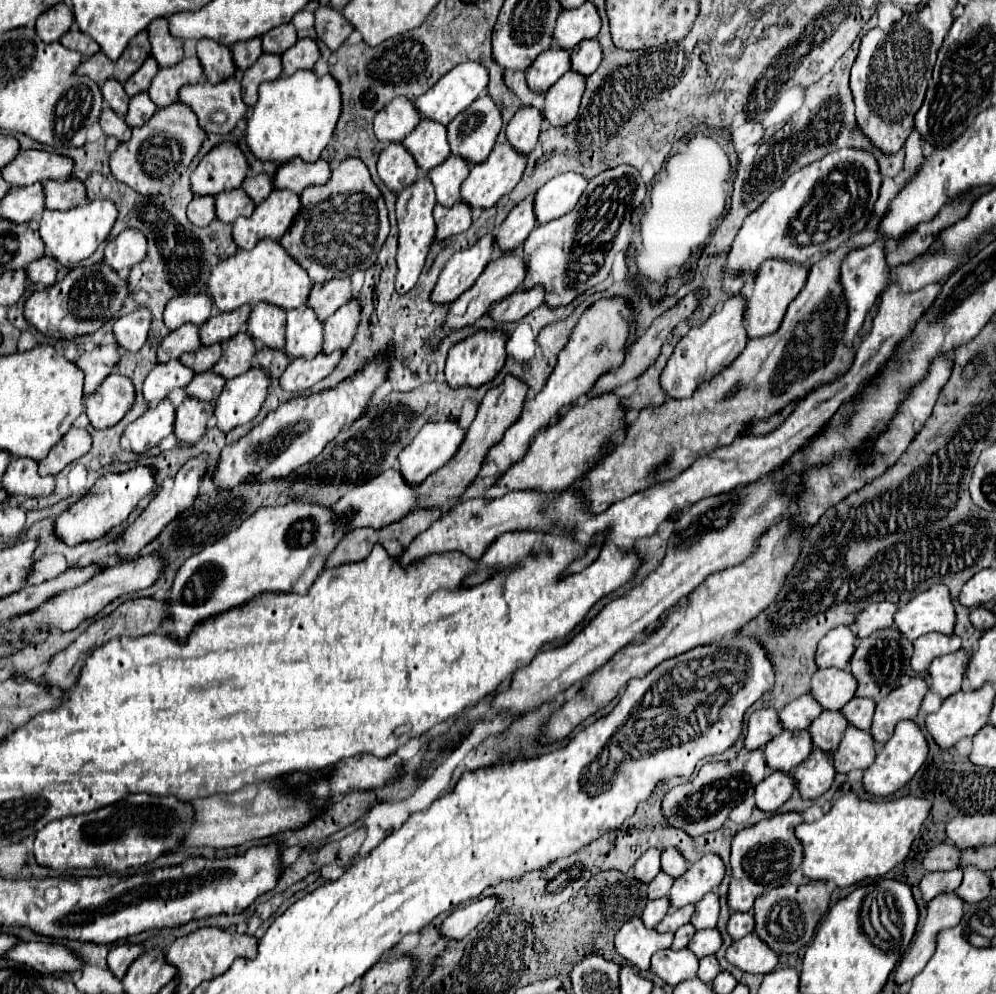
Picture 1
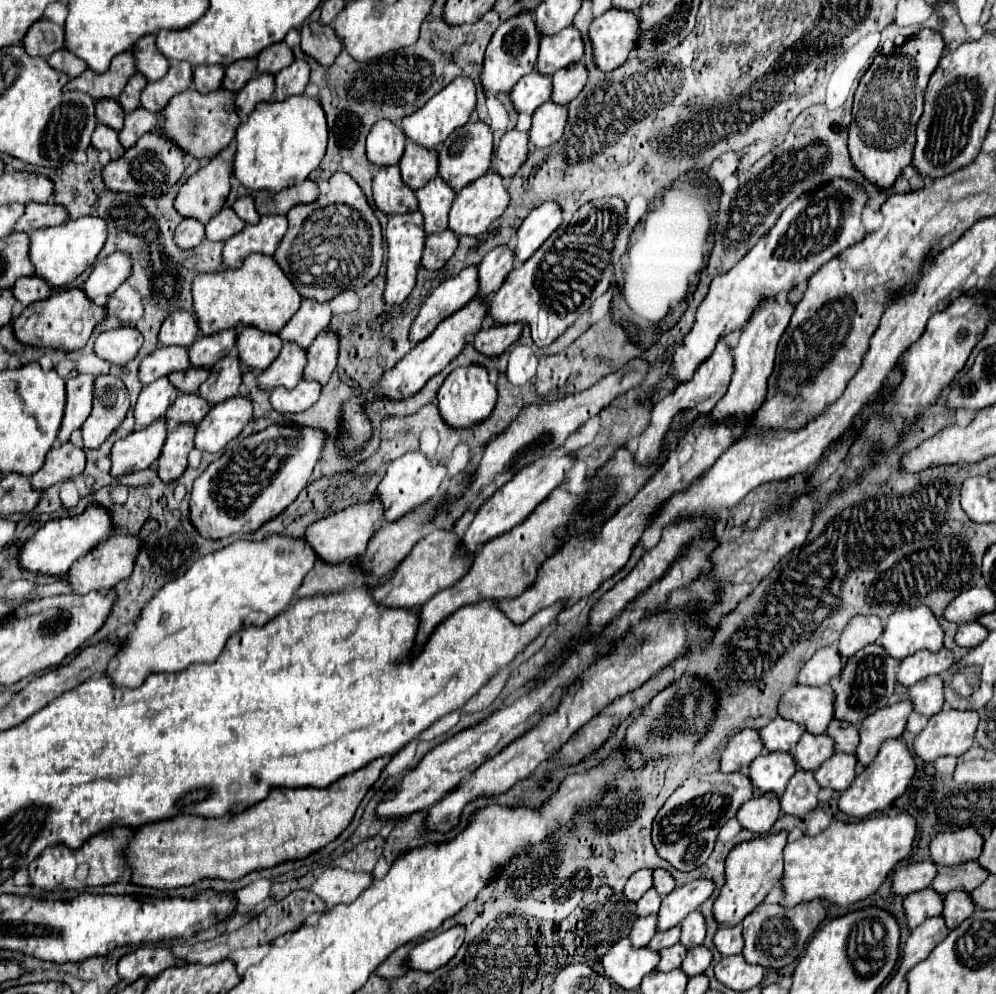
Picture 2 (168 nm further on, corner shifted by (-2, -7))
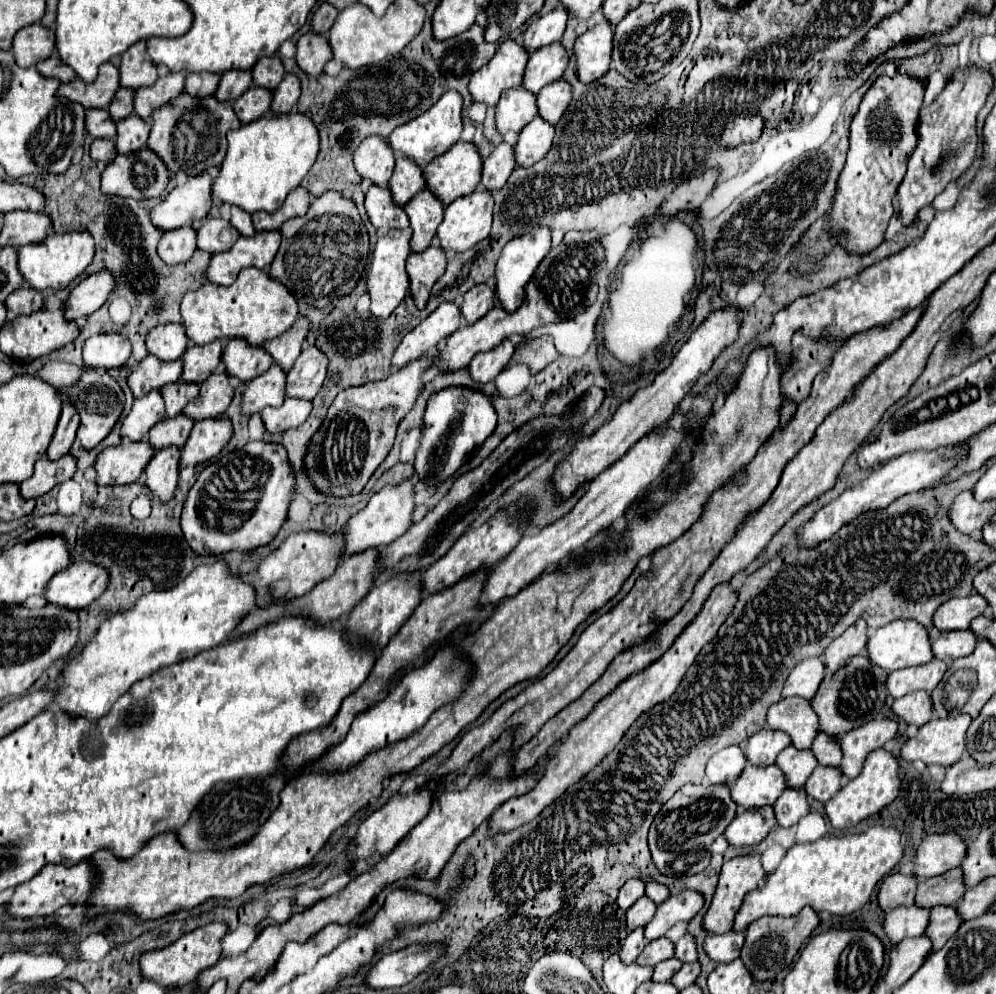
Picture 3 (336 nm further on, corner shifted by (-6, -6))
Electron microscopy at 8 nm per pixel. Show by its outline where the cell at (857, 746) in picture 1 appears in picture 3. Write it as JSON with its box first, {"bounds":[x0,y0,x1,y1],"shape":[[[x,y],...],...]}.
{"bounds":[804,766,842,802],"shape":[[[816,766],[804,788],[808,796],[828,802],[842,788],[842,770],[836,766]]]}

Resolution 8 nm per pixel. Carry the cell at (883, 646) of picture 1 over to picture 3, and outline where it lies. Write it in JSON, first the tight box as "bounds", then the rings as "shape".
{"bounds":[812,654,888,738],"shape":[[[858,654],[850,660],[846,660],[846,664],[842,668],[838,668],[838,672],[832,676],[830,684],[828,678],[820,684],[820,690],[816,692],[812,704],[814,710],[820,716],[820,730],[838,738],[842,734],[846,734],[848,730],[862,726],[874,718],[878,718],[880,714],[886,712],[886,700],[888,700],[888,688],[886,688],[886,670],[872,664],[868,654]]]}

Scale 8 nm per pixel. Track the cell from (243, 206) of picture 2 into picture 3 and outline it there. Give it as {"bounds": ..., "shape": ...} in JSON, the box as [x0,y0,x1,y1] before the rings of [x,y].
{"bounds":[230,206,256,236],"shape":[[[232,206],[232,218],[230,218],[230,222],[234,224],[234,228],[238,228],[238,232],[242,236],[254,236],[256,234],[254,224],[252,224],[252,216],[246,210],[238,208],[238,206]]]}

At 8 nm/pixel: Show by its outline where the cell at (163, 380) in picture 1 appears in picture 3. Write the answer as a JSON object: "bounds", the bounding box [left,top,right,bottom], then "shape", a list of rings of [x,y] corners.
{"bounds":[122,390,166,440],"shape":[[[160,390],[148,392],[146,396],[138,398],[130,410],[130,414],[122,422],[122,436],[130,440],[144,440],[146,432],[158,422],[164,420],[166,406],[162,400]]]}

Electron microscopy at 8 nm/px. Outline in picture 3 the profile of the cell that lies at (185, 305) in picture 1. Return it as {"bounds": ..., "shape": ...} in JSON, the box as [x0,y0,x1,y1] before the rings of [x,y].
{"bounds":[146,324,188,360],"shape":[[[160,324],[150,330],[146,346],[160,360],[178,360],[188,348],[188,336],[182,324]]]}

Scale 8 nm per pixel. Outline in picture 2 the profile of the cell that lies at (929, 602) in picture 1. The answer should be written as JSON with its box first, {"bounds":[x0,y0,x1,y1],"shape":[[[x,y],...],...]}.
{"bounds":[880,607,944,661],"shape":[[[914,607],[914,609],[900,609],[888,617],[884,631],[880,635],[880,645],[890,653],[890,657],[904,661],[906,657],[922,649],[938,653],[942,649],[942,639],[944,639],[944,633],[934,613],[928,607]]]}

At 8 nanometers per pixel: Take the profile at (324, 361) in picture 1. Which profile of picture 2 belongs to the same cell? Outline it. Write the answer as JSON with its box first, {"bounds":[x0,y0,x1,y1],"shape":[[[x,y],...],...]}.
{"bounds":[270,381,320,415],"shape":[[[300,381],[292,391],[286,389],[274,389],[270,395],[270,405],[274,411],[286,415],[286,413],[300,413],[312,407],[318,401],[320,395],[320,383],[316,381]]]}

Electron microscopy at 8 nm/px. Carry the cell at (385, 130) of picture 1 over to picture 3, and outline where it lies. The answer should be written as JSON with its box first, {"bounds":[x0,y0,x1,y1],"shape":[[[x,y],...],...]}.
{"bounds":[354,134,396,186],"shape":[[[378,134],[362,140],[362,144],[354,152],[354,166],[360,176],[380,186],[388,186],[390,176],[394,172],[394,162],[396,156],[392,146],[386,138]]]}

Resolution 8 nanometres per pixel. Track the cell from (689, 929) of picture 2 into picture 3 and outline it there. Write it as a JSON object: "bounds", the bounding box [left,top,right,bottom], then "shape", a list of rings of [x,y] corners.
{"bounds":[676,934,698,962],"shape":[[[684,934],[678,942],[676,942],[676,956],[682,962],[694,962],[698,960],[698,948],[696,948],[696,938],[692,934]]]}

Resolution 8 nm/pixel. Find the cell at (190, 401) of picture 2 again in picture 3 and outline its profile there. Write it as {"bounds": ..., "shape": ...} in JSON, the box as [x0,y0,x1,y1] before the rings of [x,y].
{"bounds":[150,414,194,448],"shape":[[[178,414],[174,418],[166,418],[162,422],[158,422],[152,430],[150,430],[150,444],[154,448],[164,448],[164,446],[184,446],[190,430],[194,426],[194,420],[188,418],[186,414]]]}

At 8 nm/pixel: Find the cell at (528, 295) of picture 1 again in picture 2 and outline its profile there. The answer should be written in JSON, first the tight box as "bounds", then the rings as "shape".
{"bounds":[474,325,522,357],"shape":[[[498,325],[498,327],[488,327],[480,329],[474,339],[474,349],[486,357],[498,357],[502,355],[512,343],[518,341],[522,333],[522,325]]]}

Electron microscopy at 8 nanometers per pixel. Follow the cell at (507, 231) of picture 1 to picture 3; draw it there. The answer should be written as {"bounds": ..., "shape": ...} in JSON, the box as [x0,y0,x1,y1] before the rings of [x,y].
{"bounds":[460,284,496,324],"shape":[[[476,284],[474,288],[470,288],[464,294],[464,300],[462,300],[460,308],[462,308],[462,316],[466,318],[466,322],[474,324],[490,308],[494,308],[494,304],[496,304],[496,290],[494,290],[494,286]]]}

